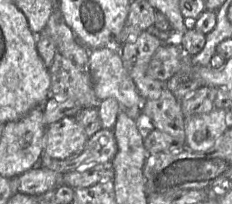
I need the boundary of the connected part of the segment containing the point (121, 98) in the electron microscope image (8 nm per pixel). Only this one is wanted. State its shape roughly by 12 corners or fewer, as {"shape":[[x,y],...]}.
{"shape":[[89,49],[97,98],[114,98],[122,108],[145,99],[124,67],[120,53]]}

